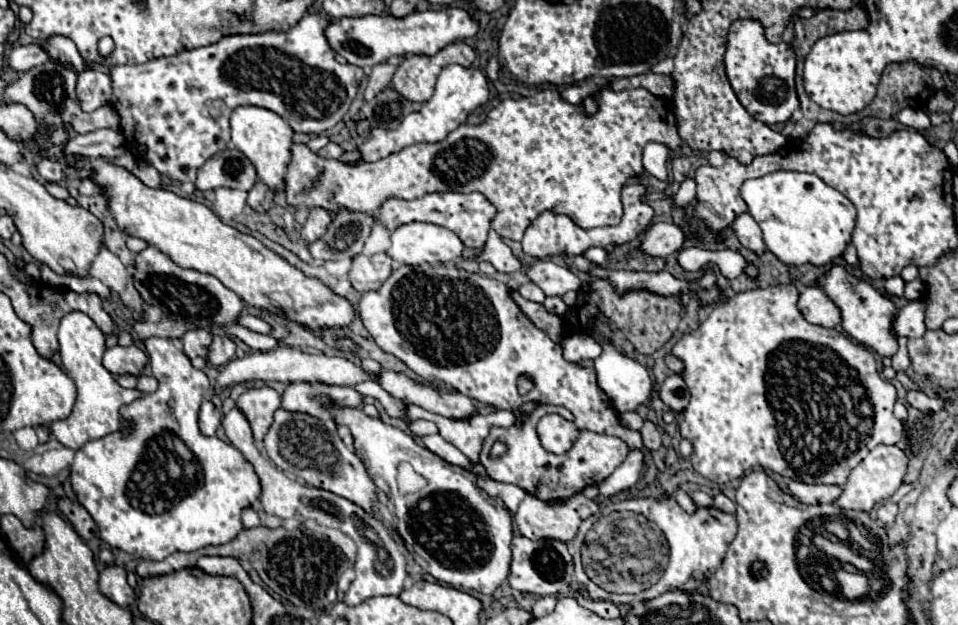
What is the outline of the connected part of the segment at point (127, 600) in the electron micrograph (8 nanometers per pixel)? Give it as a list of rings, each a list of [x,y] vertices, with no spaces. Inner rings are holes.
[[[105,566],[105,570],[99,574],[99,590],[109,600],[113,600],[119,606],[131,606],[135,602],[135,592],[127,584],[127,572],[123,566]]]

